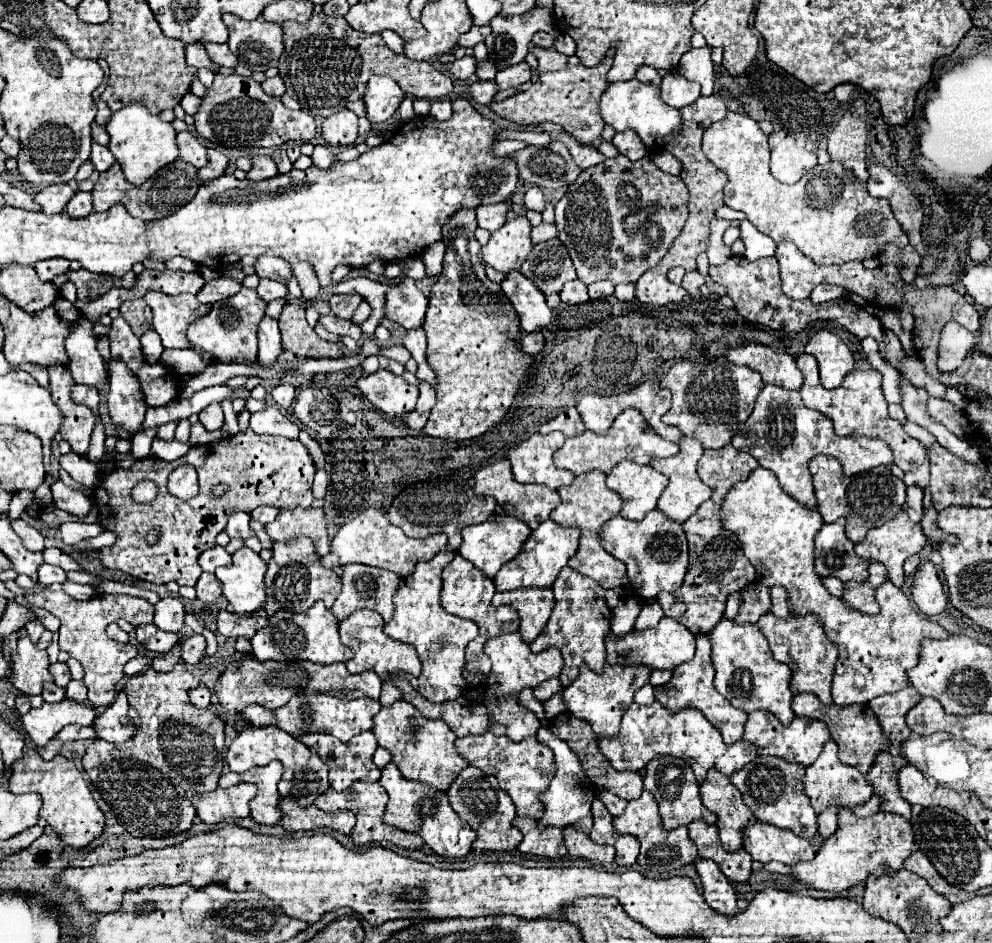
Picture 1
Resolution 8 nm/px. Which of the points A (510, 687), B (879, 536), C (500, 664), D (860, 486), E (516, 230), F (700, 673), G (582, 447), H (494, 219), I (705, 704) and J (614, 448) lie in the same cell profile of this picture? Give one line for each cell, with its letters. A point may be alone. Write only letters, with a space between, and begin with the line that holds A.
A C
B
D
E
F I
G J
H

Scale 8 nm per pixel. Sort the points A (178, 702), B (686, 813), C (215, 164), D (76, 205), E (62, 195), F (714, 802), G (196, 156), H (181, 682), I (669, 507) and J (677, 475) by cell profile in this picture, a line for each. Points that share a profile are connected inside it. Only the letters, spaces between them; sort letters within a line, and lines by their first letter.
A H
B
C
D
E
F
G
I J

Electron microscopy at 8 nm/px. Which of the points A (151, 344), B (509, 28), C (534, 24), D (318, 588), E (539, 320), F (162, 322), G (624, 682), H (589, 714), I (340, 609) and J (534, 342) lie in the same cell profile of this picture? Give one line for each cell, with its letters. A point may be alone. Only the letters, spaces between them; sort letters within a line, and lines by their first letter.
A
B C
D
E
F
G H
I
J

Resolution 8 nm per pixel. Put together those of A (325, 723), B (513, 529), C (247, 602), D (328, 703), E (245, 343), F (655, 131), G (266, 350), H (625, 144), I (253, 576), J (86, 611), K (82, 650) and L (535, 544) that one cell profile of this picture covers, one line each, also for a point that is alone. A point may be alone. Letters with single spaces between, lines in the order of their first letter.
A D
B
C I
E
F
G
H
J K
L

